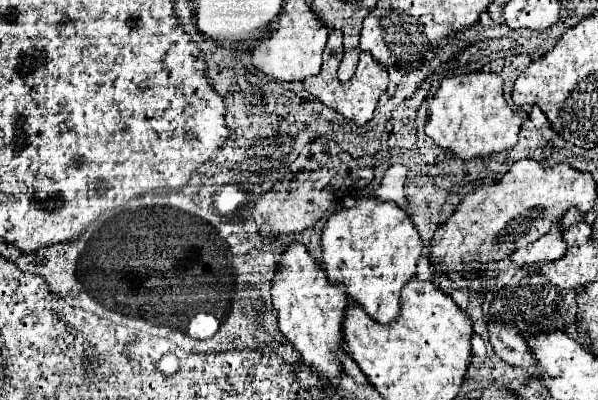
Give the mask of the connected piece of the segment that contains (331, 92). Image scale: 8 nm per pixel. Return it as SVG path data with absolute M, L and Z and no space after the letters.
M331 31L329 33L329 41L327 41L325 51L323 51L321 73L315 75L315 77L303 79L301 85L309 87L309 91L313 91L313 95L317 95L317 99L321 99L321 103L329 103L329 107L337 107L337 113L341 111L341 119L345 115L345 119L353 119L353 123L365 123L367 125L369 119L373 119L379 95L387 89L389 75L387 75L387 69L381 67L381 63L375 63L373 55L369 55L367 51L361 51L357 73L347 83L341 83L337 79L337 67L341 63L341 53L343 53L339 35L341 35L341 31Z

